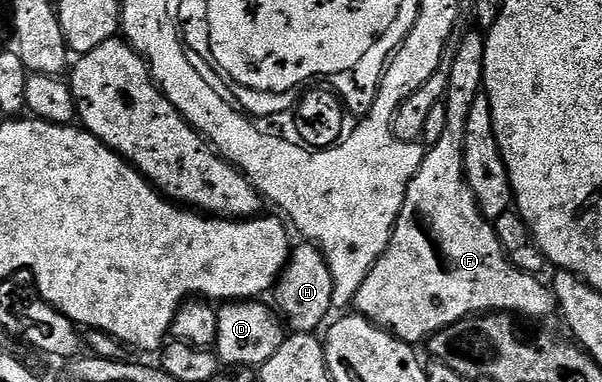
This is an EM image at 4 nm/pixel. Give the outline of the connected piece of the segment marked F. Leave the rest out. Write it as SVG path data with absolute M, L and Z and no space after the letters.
M477 33L467 34L457 53L452 54L449 92L444 99L447 127L439 141L425 149L425 160L407 187L405 205L401 208L397 226L393 228L393 237L373 270L365 275L363 287L359 287L357 292L356 312L405 342L428 342L434 333L440 333L466 317L486 313L522 313L525 317L545 317L555 309L550 286L546 282L544 285L534 274L519 271L519 267L509 262L509 256L503 251L493 230L493 221L482 215L481 207L465 180L467 115L471 115L471 103L482 96L485 80L485 37Z

